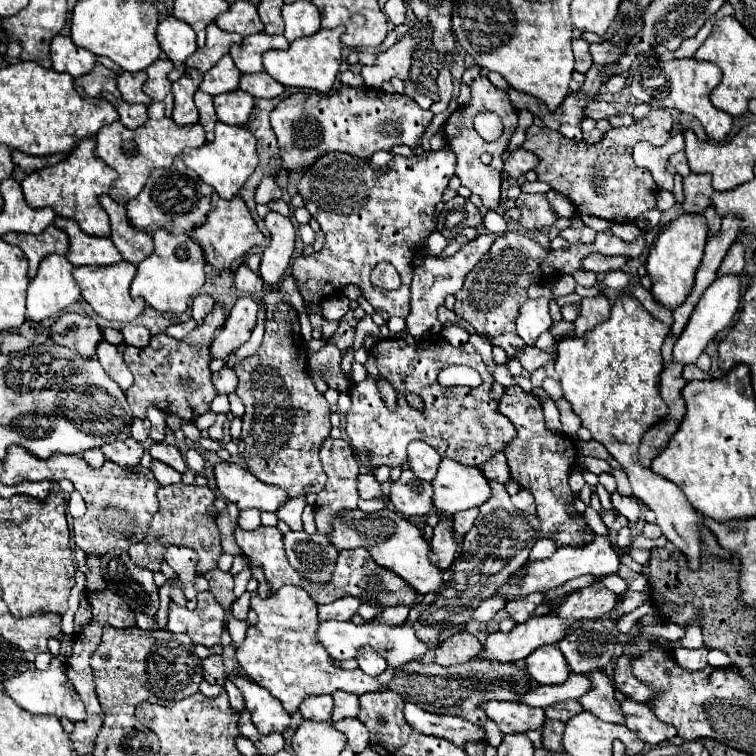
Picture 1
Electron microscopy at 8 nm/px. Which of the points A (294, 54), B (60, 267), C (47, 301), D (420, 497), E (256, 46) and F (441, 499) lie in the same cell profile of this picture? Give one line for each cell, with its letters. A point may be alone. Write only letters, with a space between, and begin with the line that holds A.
A
B C
D
E
F

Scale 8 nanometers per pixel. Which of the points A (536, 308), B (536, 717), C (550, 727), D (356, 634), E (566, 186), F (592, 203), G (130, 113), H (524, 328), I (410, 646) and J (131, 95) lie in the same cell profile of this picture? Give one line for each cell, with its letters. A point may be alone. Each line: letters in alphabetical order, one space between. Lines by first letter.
A H
B
C
D I
E F
G
J

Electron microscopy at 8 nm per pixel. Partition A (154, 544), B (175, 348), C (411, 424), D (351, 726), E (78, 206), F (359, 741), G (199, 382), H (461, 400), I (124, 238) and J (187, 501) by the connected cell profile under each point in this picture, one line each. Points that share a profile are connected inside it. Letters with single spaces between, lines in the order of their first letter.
A J
B G
C H
D F
E
I

